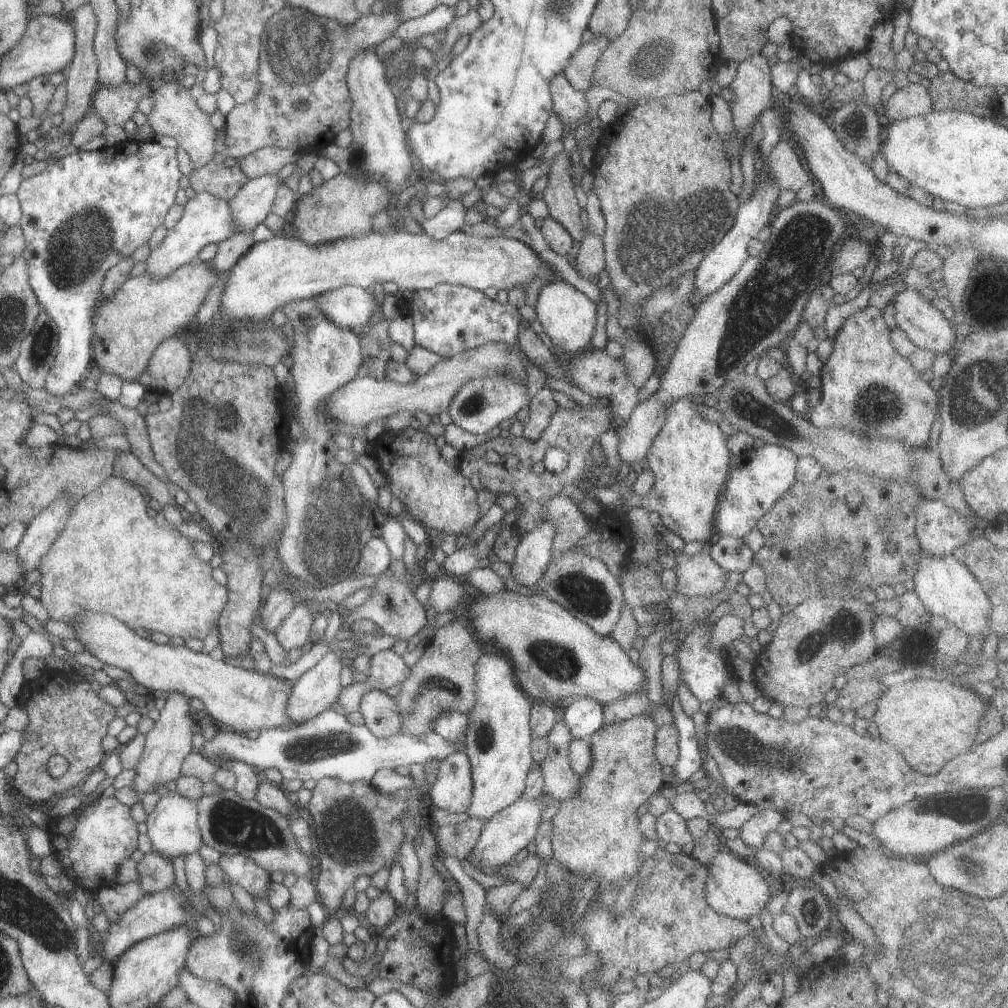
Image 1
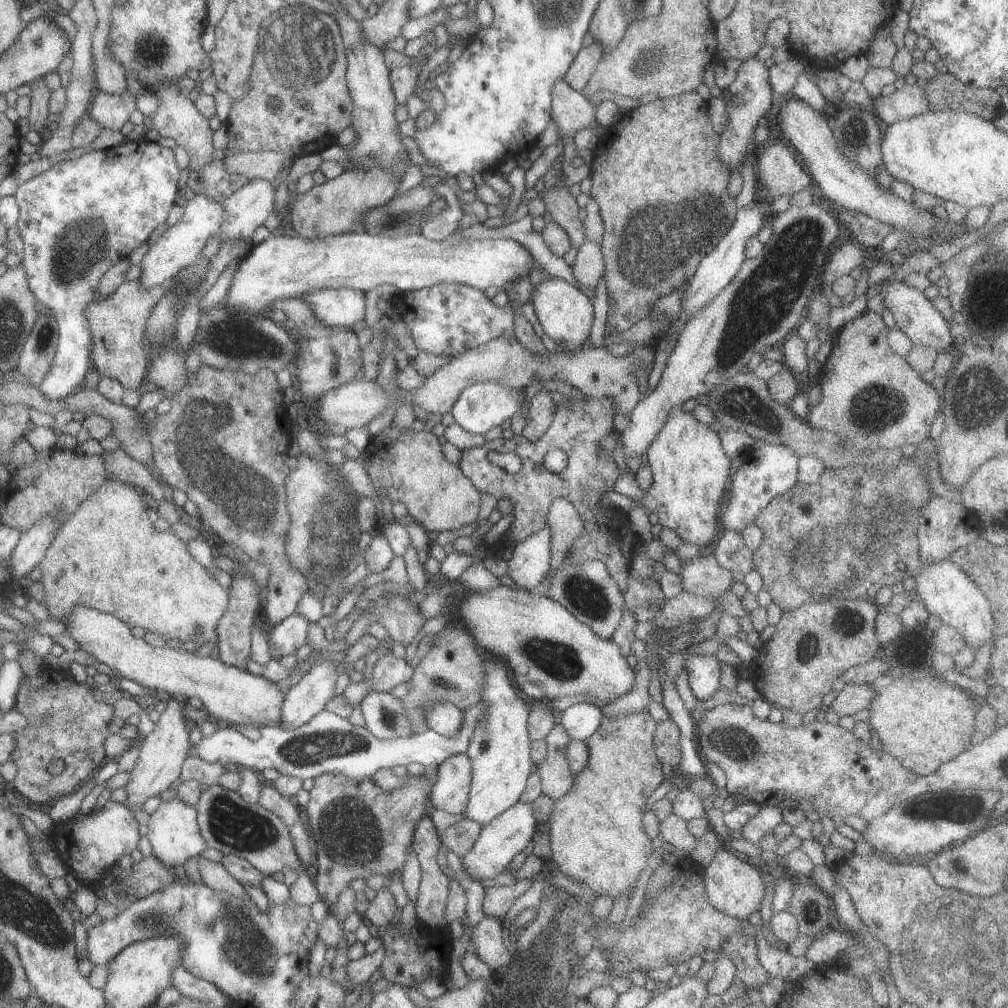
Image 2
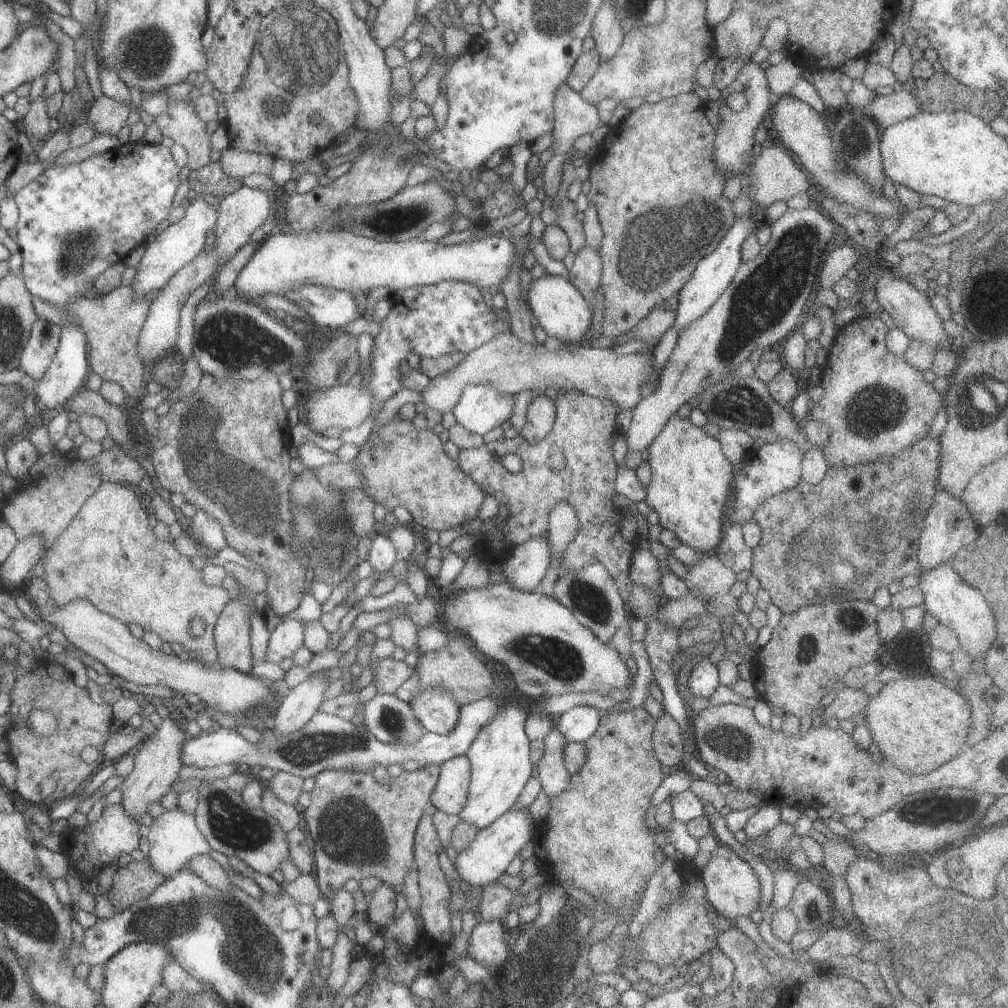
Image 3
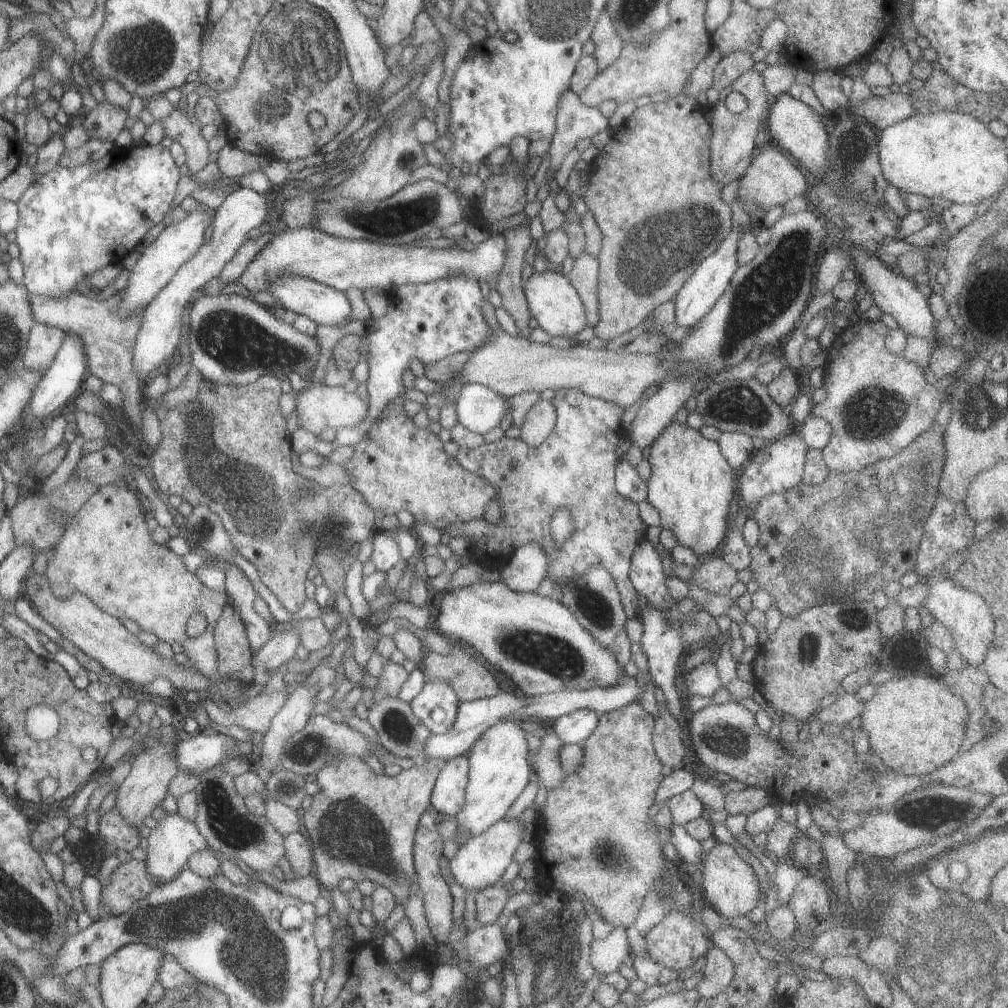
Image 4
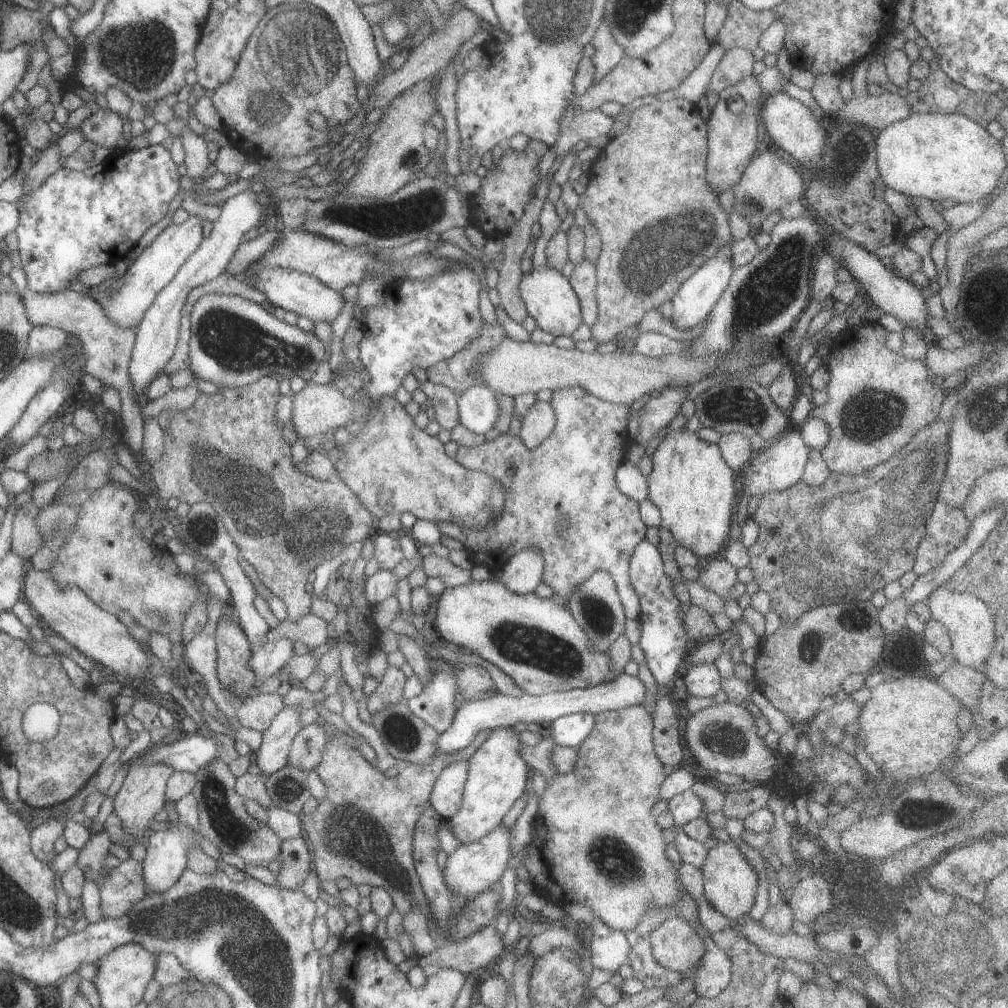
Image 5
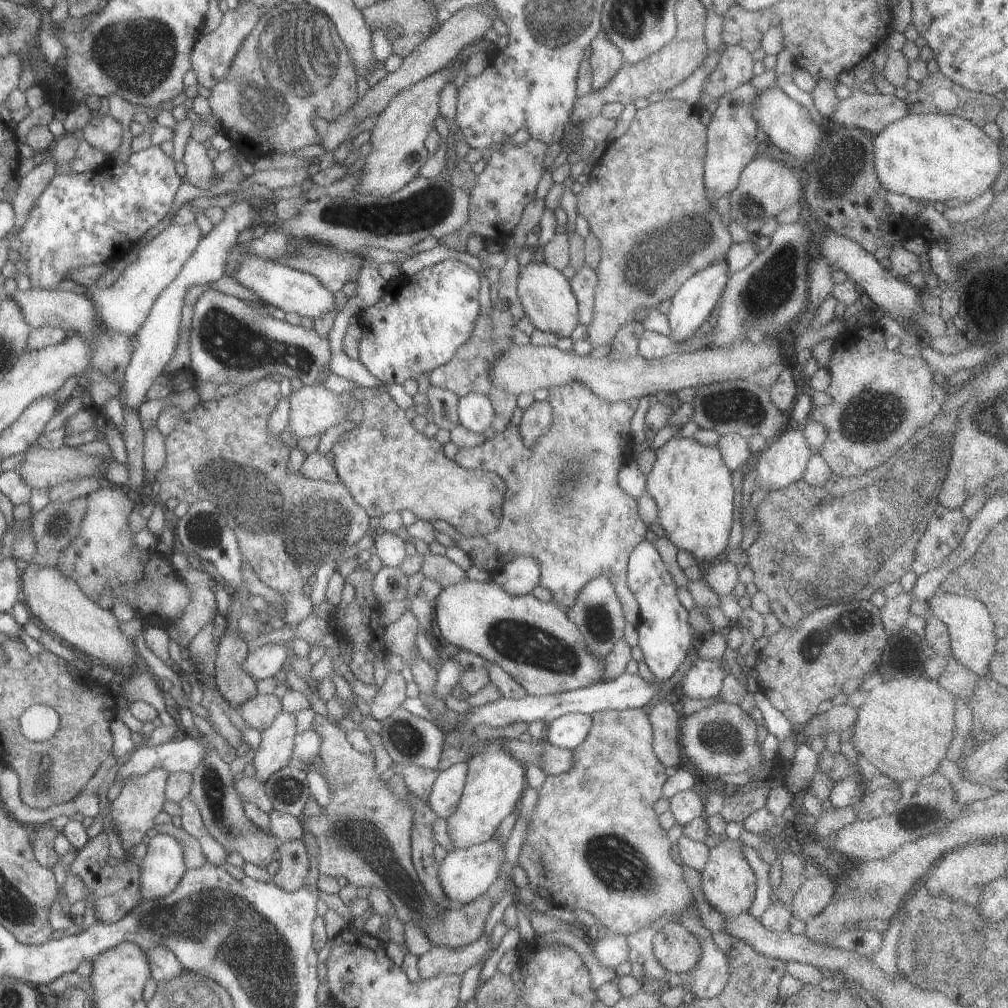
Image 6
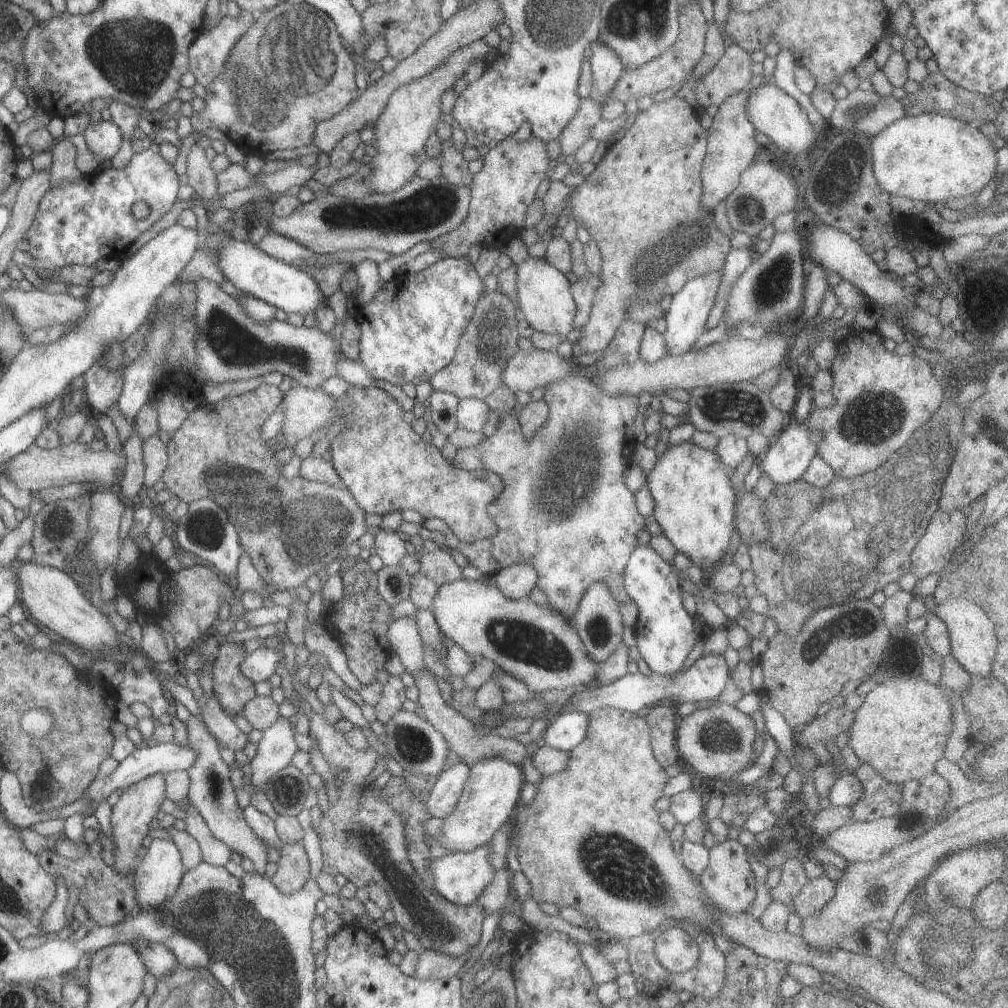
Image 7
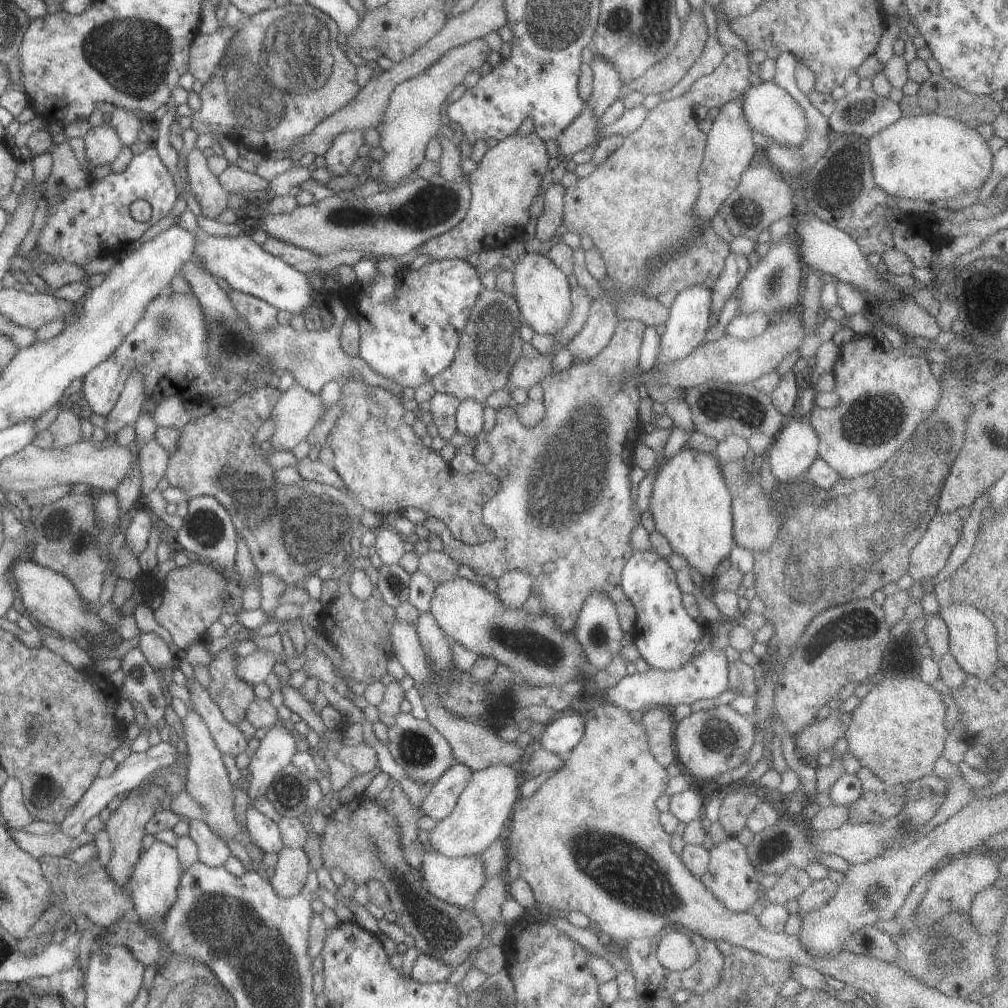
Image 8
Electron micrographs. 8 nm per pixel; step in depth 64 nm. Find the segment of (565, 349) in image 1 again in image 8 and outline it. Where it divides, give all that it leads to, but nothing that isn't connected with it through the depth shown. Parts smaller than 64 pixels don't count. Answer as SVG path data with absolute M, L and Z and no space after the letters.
M523 253L513 262L513 294L521 322L534 333L554 335L563 328L571 310L570 288L566 276L546 257L539 253Z

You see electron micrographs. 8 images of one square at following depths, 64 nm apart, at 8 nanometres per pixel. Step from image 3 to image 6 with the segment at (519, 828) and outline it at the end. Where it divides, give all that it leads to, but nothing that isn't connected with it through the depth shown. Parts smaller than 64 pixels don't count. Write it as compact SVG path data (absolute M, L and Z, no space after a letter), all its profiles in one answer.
M494 836L485 842L464 848L449 850L437 863L437 878L445 898L451 905L464 905L479 895L497 878L500 866L505 862L503 845Z

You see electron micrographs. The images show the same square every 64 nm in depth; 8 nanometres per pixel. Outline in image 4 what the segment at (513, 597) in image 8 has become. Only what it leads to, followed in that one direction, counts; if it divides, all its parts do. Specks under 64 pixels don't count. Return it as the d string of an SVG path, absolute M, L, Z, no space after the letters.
M527 543L511 553L511 558L499 572L500 580L509 590L530 593L545 578L546 566L543 549L537 543Z

